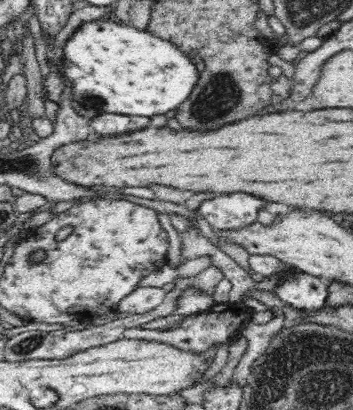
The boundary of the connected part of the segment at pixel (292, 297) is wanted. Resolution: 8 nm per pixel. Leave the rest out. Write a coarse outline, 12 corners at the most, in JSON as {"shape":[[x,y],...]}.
{"shape":[[301,271],[275,293],[298,311],[326,306],[328,283]]}

